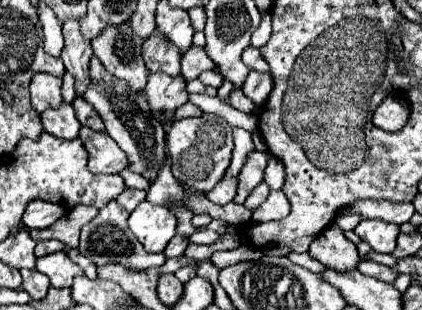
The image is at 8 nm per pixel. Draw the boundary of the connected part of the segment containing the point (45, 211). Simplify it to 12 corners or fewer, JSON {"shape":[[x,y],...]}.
{"shape":[[45,200],[29,202],[23,224],[47,228],[65,208]]}

